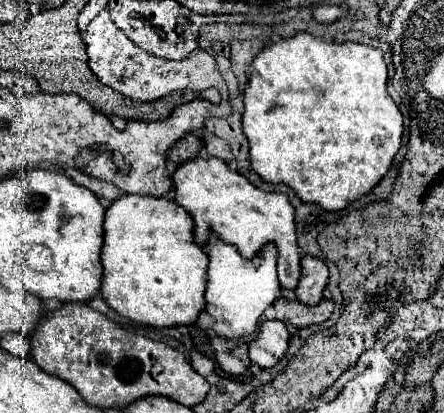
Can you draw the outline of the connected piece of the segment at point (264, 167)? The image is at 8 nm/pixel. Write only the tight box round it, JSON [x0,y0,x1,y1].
[242,32,402,212]

